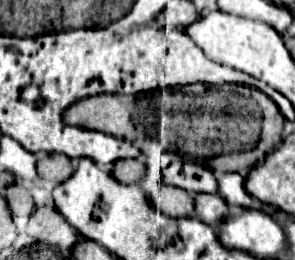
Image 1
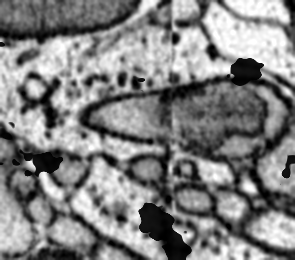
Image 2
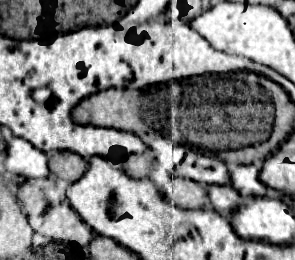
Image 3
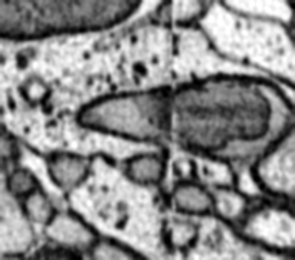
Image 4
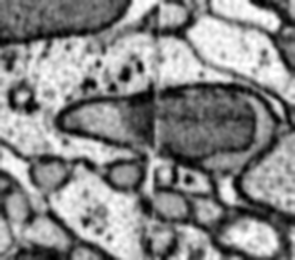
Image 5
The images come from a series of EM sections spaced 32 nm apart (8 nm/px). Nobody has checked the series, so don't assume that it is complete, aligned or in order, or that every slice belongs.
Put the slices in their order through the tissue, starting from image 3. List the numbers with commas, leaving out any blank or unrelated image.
3, 1, 5, 4, 2

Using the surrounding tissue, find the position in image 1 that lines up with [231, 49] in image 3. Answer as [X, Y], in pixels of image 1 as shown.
[224, 58]

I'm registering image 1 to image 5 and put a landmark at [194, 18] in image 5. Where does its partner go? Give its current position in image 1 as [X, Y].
[202, 17]

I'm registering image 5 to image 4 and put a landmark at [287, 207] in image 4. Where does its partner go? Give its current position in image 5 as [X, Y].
[267, 219]

